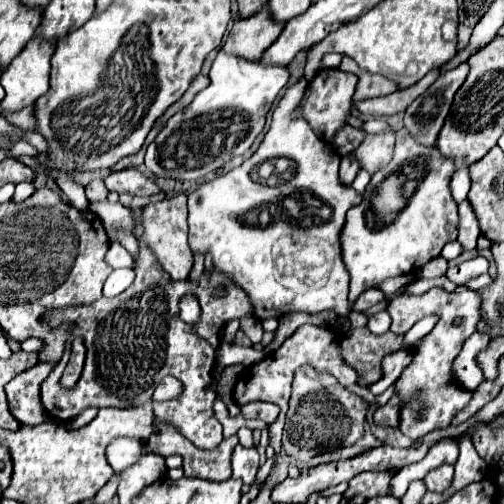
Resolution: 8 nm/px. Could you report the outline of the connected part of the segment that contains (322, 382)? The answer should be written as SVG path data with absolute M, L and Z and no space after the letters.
M300 366L292 382L292 398L286 412L282 448L294 460L308 462L324 450L350 446L364 434L366 412L368 404L340 386L332 374L318 372L312 366Z

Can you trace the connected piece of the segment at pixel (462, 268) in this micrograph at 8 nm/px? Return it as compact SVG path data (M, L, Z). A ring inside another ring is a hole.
M476 256L476 258L472 258L472 260L468 260L468 262L450 266L450 268L446 270L446 276L448 276L454 284L462 286L466 280L470 280L470 278L482 274L482 272L488 272L488 260L482 258L482 256Z

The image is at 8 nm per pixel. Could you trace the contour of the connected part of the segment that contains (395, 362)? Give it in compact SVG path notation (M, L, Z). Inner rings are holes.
M406 349L399 350L396 354L390 354L388 358L384 358L382 366L384 366L384 378L376 384L370 386L372 394L382 394L394 380L398 380L398 376L402 374L402 370L412 362L412 354Z

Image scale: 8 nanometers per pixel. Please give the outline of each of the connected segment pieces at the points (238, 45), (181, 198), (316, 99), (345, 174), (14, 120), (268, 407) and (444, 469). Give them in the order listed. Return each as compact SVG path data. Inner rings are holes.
M264 6L258 14L234 22L222 50L230 54L240 54L242 58L260 58L264 50L268 50L268 46L278 40L284 26L286 24L276 22L268 6Z
M178 194L168 200L144 206L142 222L144 222L144 240L156 254L160 266L170 274L172 280L186 280L192 268L192 250L188 246L188 224L186 224L186 196Z
M322 68L314 76L314 80L308 84L308 88L304 92L304 102L298 112L308 120L308 124L314 128L314 132L322 140L332 140L334 132L346 124L346 118L350 116L350 108L352 108L352 90L354 90L356 82L358 82L358 78L354 74Z
M344 156L340 162L340 180L344 184L352 184L358 170L360 170L360 162L356 162L354 156Z
M34 104L32 106L26 106L24 110L18 110L14 114L6 114L4 118L14 126L18 128L20 132L36 132L36 120L34 120Z
M250 402L248 406L242 406L240 410L242 410L244 418L260 418L266 424L276 422L278 414L280 414L280 408L270 402Z
M440 466L440 468L434 468L430 470L430 474L424 476L424 484L430 492L444 492L450 488L452 484L452 476L454 476L454 466ZM430 476L430 478L428 478ZM430 482L430 484L428 484Z

